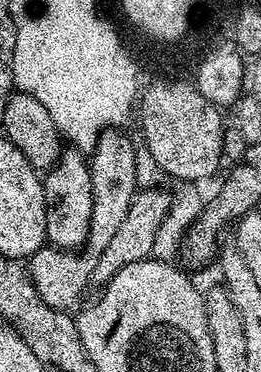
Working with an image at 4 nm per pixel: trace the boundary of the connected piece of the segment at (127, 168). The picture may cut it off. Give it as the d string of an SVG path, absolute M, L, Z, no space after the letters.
M108 129L101 133L97 141L95 150L90 156L91 180L93 181L93 217L89 227L89 237L82 248L73 251L63 251L59 247L45 245L37 253L29 256L29 274L31 284L37 289L41 301L58 311L70 312L71 306L83 295L83 290L91 283L91 274L101 257L105 253L110 239L116 235L117 229L121 226L121 221L125 221L125 213L129 213L129 205L135 200L139 182L137 181L137 161L135 160L136 144L131 144L131 139L123 129Z

